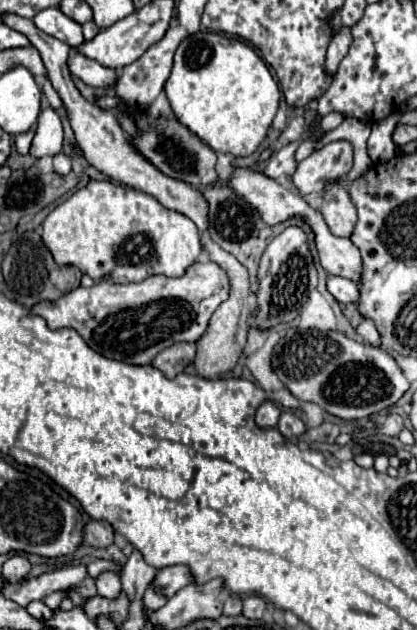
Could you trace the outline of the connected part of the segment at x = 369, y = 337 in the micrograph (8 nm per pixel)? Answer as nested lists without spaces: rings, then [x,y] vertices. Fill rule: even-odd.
[[[363,319],[363,321],[361,321],[361,325],[357,327],[357,333],[363,337],[363,341],[365,341],[365,343],[375,345],[375,343],[379,341],[379,333],[377,333],[377,329],[375,329],[373,321],[369,321],[369,319]]]

